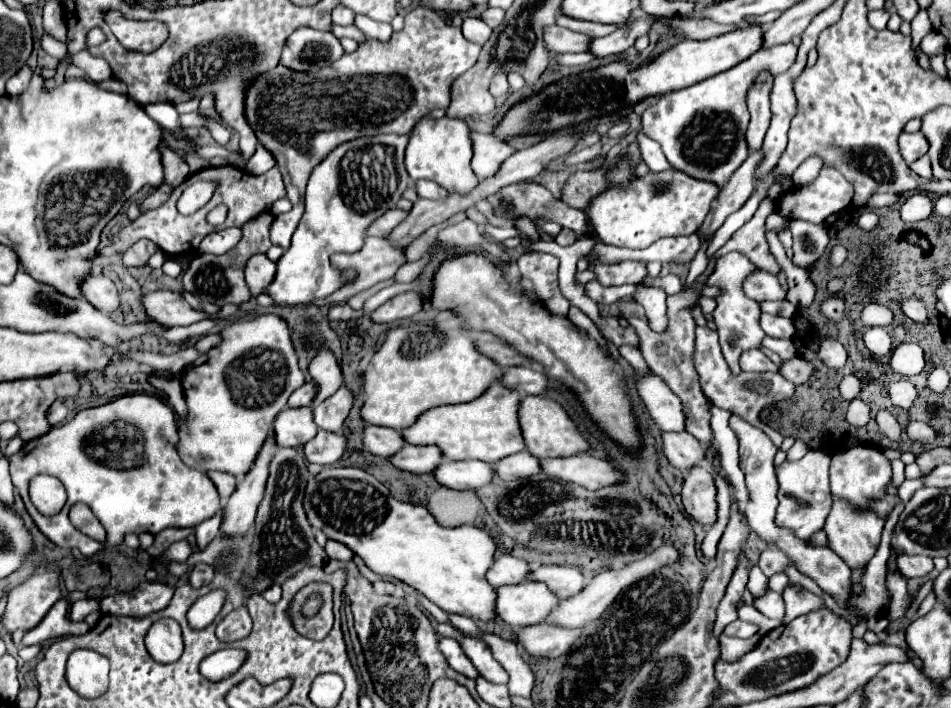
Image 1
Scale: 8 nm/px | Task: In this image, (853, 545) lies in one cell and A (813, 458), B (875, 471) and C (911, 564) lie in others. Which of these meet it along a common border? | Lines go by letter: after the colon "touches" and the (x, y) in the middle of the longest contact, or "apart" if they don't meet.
A: touches (828, 513)
B: touches (850, 503)
C: apart

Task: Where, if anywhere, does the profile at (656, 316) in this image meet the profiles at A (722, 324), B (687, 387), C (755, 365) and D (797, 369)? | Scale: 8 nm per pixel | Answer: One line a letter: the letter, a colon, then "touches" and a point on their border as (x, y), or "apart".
A: apart
B: touches (647, 316)
C: apart
D: apart

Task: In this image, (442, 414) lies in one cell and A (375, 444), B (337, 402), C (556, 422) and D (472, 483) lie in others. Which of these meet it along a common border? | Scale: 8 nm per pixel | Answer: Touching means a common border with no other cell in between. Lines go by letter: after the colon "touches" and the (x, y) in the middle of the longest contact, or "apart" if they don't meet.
A: touches (402, 437)
B: apart
C: touches (519, 424)
D: touches (468, 459)

